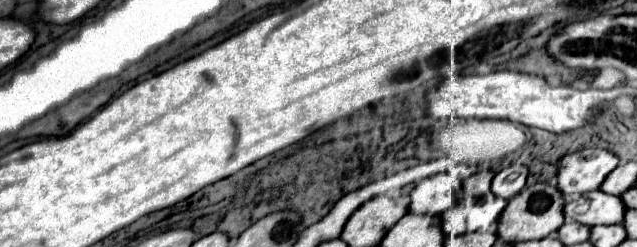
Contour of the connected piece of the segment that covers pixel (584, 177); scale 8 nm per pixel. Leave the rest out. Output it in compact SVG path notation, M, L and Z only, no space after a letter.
M579 150L567 154L561 160L559 182L561 192L565 196L579 192L593 192L601 188L601 182L617 168L619 158L609 154L607 150Z

